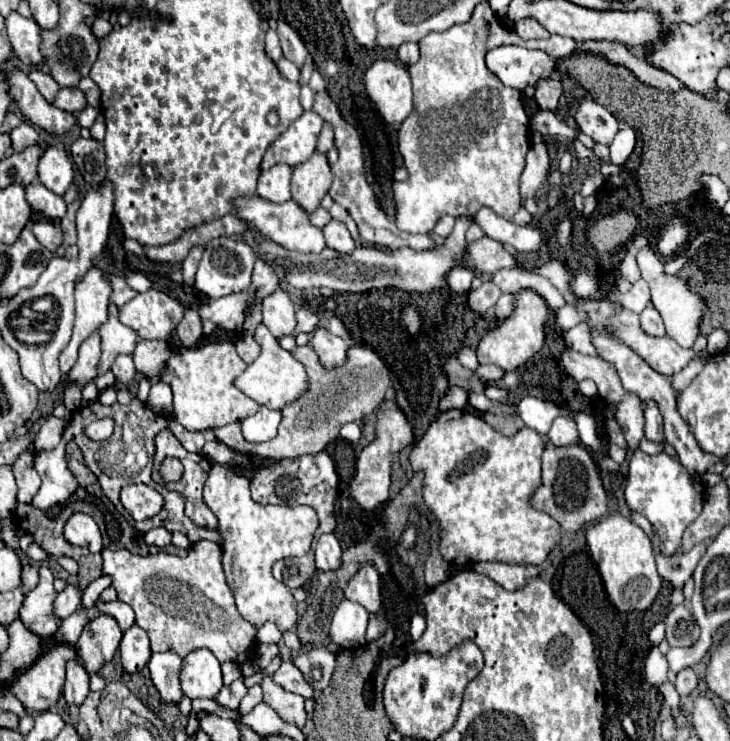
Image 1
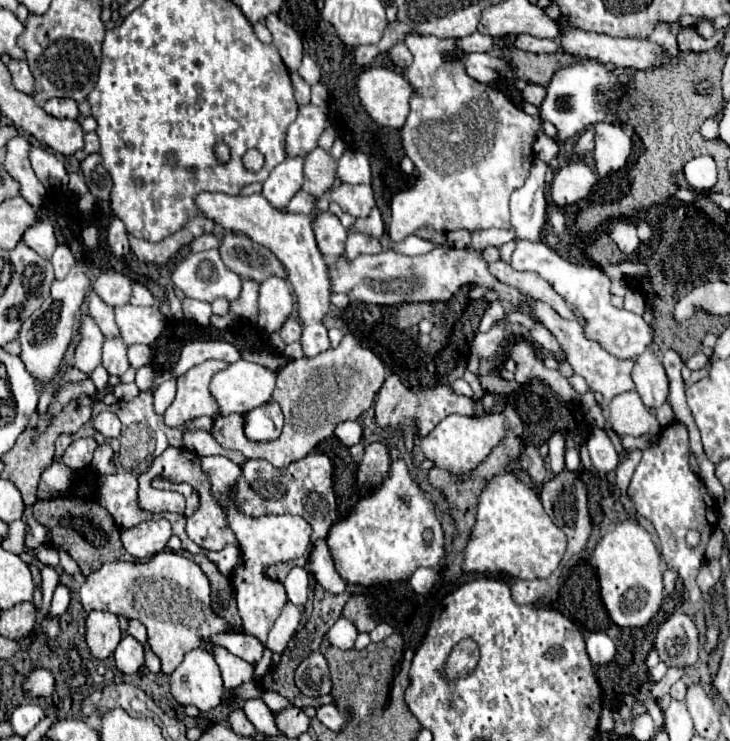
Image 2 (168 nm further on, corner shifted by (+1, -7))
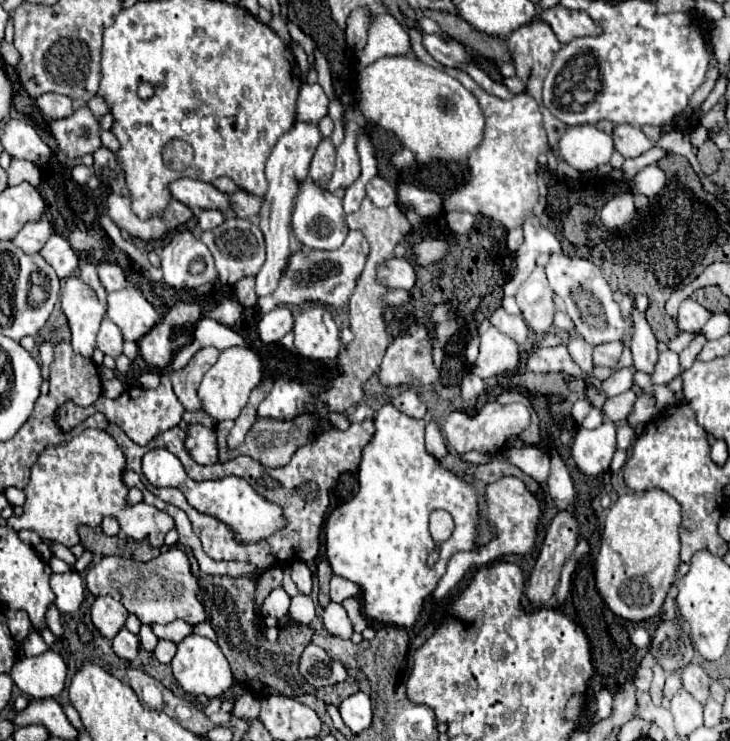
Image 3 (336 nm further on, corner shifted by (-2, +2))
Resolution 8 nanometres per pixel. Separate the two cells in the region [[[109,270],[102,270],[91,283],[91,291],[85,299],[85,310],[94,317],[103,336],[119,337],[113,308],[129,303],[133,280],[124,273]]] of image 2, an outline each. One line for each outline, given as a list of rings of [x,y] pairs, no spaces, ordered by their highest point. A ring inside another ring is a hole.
[[[106,269],[102,270],[91,283],[91,289],[97,292],[98,296],[113,309],[129,303],[133,280],[124,273],[109,270],[110,272],[106,272]]]
[[[89,291],[85,299],[85,310],[94,317],[103,336],[119,337],[119,328],[115,321],[114,309],[108,306],[97,292]]]

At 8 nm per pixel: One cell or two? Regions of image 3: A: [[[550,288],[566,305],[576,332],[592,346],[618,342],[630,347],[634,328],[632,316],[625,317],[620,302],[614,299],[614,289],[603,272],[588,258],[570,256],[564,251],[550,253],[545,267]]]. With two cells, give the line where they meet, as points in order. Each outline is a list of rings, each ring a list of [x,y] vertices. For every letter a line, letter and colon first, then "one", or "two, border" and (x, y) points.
A: one

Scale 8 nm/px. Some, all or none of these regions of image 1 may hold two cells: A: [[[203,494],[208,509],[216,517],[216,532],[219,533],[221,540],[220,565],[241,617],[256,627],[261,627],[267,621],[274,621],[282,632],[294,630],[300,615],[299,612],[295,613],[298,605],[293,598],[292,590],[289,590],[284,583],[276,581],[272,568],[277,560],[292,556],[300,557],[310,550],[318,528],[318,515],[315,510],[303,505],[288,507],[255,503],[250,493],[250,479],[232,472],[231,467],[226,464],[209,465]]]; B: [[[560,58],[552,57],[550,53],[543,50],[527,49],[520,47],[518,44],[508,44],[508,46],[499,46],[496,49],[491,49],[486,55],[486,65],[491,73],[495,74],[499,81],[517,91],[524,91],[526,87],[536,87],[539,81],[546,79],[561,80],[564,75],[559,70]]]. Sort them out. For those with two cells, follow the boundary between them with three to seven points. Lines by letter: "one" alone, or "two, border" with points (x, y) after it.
A: one
B: one

